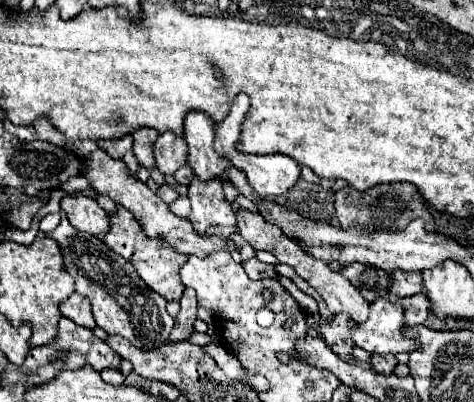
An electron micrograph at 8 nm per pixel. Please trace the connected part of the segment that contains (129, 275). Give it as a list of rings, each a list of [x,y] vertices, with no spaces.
[[[62,218],[60,226],[52,232],[52,238],[62,248],[64,266],[76,282],[76,292],[90,300],[94,320],[102,330],[126,338],[140,350],[154,350],[168,342],[174,318],[166,312],[166,300],[144,284],[128,260],[106,248],[96,236],[76,232],[66,218]]]

